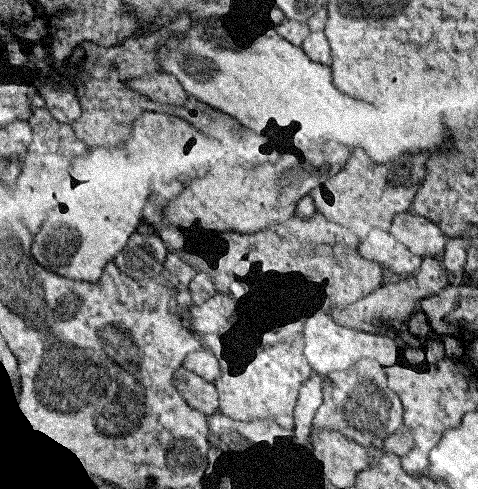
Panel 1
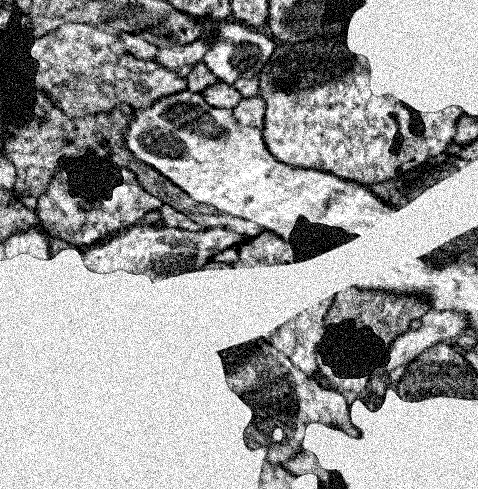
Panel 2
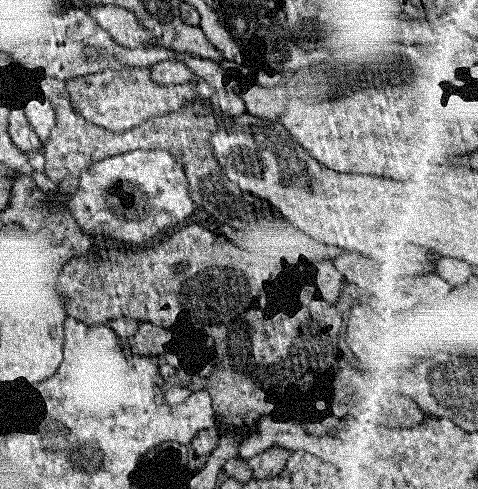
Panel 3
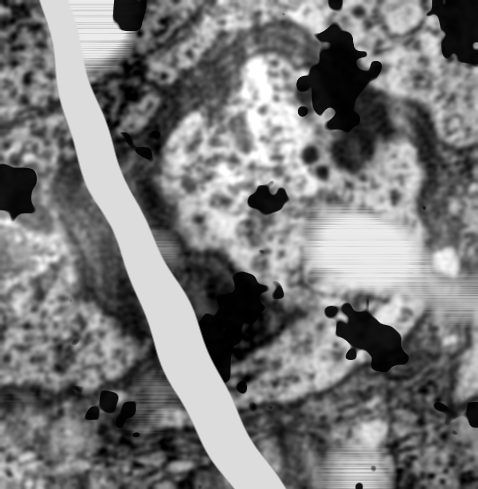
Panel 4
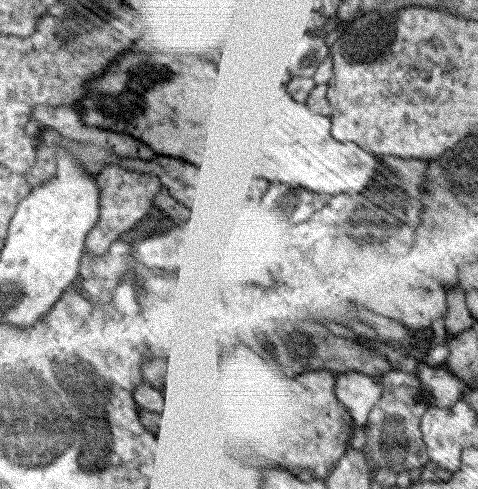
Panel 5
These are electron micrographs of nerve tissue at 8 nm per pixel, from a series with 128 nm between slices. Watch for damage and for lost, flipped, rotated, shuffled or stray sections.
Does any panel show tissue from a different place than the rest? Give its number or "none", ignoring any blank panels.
4

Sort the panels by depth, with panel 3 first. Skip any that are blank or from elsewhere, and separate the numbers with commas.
3, 2, 1, 5

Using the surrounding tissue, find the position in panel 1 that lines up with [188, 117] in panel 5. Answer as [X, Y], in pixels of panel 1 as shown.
[240, 74]

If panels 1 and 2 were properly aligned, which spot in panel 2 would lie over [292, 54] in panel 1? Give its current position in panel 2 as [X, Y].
[229, 125]

